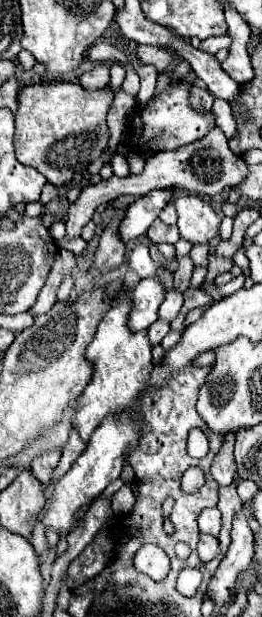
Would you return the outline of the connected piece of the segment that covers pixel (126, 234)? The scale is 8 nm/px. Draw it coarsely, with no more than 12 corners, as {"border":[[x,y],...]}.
{"border":[[152,190],[130,204],[118,226],[120,240],[144,236],[172,190]]}

